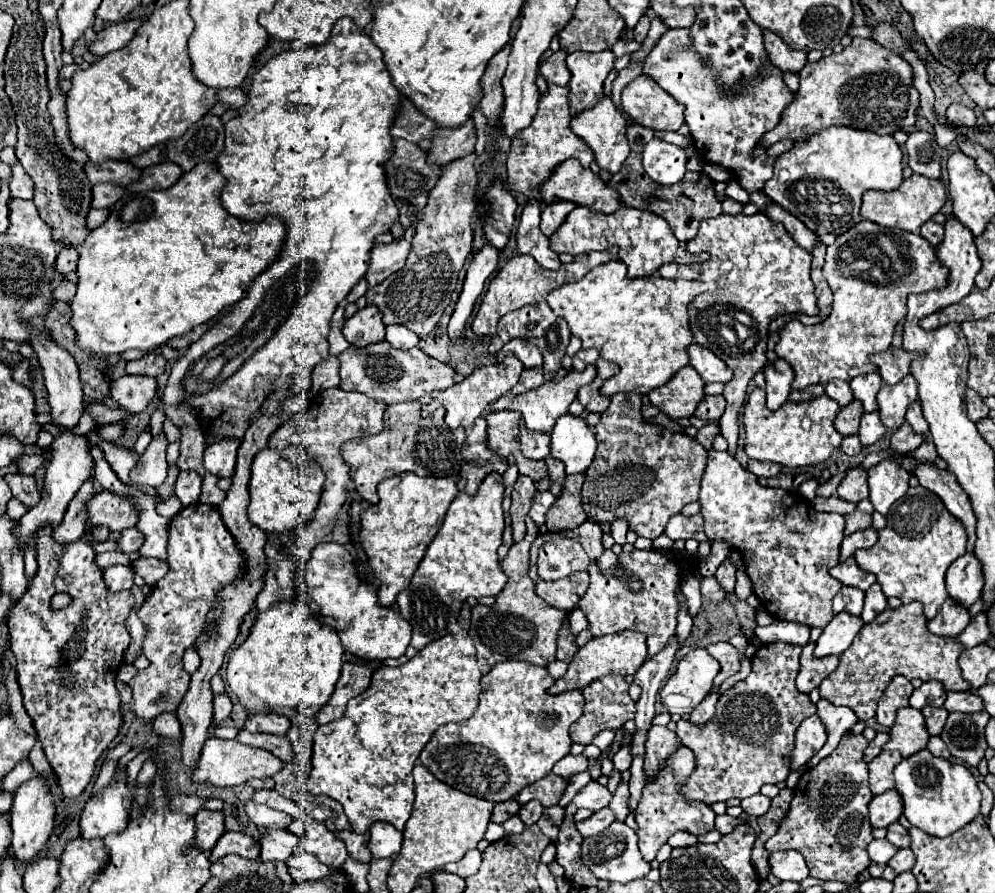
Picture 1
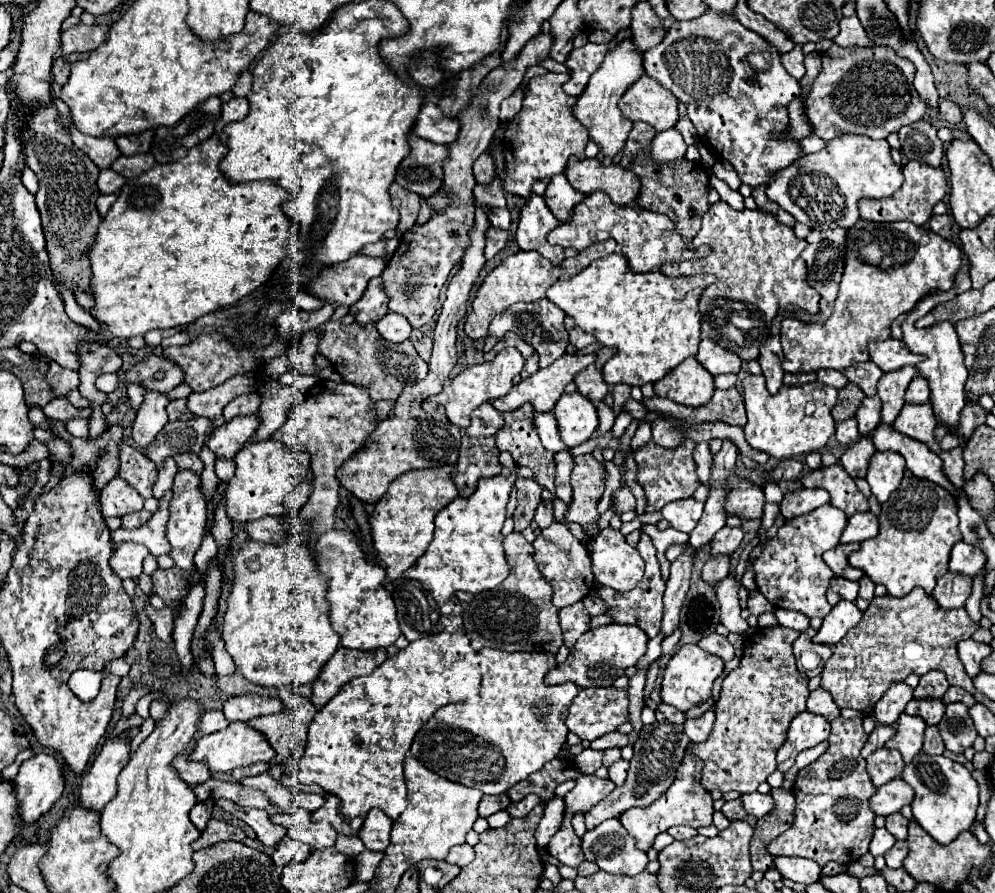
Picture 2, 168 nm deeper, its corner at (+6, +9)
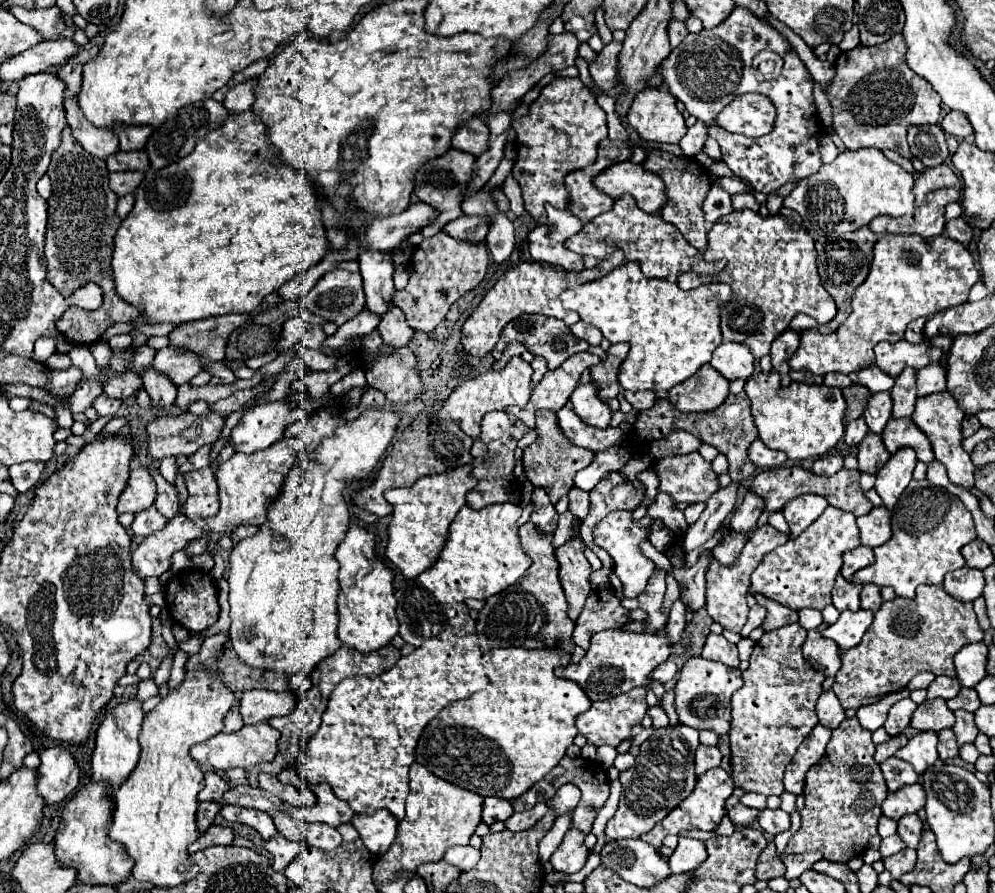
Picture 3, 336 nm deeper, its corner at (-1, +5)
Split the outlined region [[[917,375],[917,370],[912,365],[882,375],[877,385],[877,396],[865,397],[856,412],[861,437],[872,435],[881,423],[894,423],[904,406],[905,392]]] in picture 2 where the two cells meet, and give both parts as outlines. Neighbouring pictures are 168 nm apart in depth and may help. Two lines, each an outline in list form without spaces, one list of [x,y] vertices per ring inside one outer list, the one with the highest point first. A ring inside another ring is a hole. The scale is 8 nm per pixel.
[[[912,365],[882,375],[877,385],[877,395],[881,401],[881,423],[894,423],[904,406],[905,392],[917,375],[917,370]]]
[[[877,396],[865,397],[858,407],[855,418],[861,437],[872,435],[881,424],[881,401]]]

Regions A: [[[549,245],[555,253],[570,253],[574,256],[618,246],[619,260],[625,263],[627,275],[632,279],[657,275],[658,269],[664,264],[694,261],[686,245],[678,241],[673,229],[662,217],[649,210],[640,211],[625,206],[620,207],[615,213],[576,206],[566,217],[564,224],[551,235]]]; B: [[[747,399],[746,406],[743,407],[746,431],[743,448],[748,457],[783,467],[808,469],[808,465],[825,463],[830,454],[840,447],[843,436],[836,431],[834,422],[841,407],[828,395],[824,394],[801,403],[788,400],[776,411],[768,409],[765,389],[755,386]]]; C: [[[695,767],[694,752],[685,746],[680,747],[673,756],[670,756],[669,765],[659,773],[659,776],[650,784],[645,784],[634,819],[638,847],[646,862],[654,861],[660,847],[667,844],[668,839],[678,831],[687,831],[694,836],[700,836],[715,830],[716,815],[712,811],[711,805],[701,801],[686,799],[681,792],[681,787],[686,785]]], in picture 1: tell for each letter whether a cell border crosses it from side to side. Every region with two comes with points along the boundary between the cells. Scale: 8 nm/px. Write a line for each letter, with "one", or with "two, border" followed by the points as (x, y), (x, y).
A: one
B: one
C: one

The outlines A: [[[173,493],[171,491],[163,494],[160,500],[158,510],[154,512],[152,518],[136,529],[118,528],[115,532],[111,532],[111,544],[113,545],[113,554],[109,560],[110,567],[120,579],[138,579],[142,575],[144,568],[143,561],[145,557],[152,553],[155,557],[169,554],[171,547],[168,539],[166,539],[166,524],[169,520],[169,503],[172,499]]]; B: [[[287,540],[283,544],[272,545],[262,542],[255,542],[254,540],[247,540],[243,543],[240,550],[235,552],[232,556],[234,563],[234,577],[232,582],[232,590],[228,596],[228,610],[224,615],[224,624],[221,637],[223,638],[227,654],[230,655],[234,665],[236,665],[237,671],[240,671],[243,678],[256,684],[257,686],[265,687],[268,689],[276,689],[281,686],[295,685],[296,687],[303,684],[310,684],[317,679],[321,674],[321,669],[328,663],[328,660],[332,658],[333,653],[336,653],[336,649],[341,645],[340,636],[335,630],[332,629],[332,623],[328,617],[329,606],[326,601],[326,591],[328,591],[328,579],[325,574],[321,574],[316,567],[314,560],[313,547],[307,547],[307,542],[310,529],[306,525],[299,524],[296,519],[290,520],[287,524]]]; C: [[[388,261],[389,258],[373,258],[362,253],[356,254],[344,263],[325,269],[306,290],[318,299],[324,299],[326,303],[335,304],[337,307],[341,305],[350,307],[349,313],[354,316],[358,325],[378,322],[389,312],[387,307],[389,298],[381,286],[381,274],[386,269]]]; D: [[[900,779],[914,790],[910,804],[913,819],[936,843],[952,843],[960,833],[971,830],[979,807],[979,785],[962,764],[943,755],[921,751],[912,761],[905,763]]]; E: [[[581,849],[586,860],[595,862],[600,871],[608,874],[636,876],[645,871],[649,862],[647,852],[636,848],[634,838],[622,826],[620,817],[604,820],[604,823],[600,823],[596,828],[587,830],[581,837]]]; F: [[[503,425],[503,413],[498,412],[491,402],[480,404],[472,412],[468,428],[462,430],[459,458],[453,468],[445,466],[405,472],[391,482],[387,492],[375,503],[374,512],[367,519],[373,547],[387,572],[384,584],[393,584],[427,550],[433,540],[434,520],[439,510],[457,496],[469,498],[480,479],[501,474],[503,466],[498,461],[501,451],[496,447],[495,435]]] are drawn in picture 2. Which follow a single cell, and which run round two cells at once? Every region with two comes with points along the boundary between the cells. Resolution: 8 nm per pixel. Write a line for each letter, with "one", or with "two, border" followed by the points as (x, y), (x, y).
A: two, border (114, 548), (122, 542), (133, 541), (144, 545), (149, 552)
B: one
C: two, border (380, 277), (372, 278), (367, 283), (361, 296), (349, 306)
D: one
E: one
F: two, border (452, 468), (450, 477), (459, 495)

